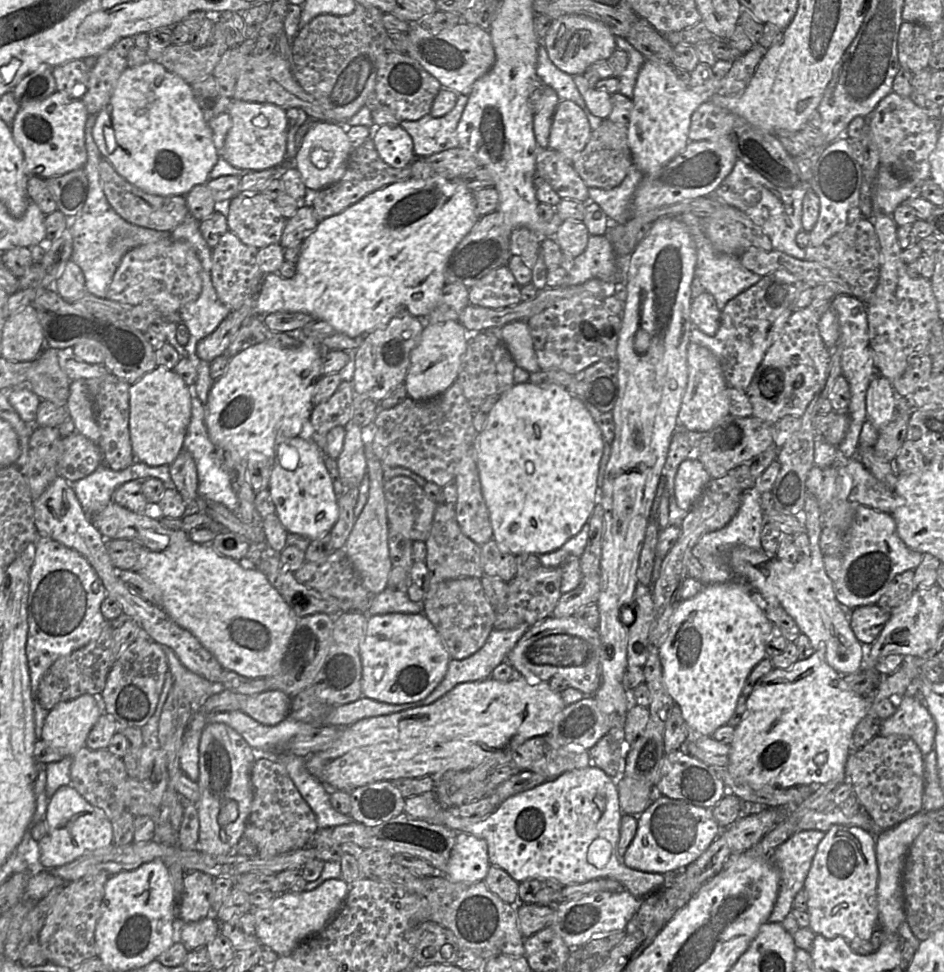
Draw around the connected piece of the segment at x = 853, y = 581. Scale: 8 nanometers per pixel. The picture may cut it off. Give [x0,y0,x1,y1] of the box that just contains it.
[820,505,923,611]

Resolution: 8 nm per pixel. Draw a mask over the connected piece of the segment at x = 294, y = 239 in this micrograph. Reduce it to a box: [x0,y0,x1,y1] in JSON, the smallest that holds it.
[280,204,319,249]

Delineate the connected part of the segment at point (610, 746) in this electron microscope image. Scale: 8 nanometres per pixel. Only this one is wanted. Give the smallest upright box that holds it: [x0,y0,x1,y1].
[589,733,628,779]

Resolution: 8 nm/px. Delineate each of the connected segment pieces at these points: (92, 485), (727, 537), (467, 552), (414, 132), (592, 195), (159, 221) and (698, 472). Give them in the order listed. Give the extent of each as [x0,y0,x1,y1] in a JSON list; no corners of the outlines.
[[70,458,172,521],[692,490,765,583],[424,502,484,596],[399,94,468,157],[588,163,643,223],[99,157,190,231],[674,459,711,512]]

